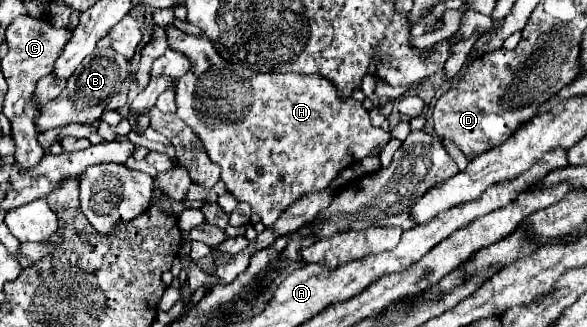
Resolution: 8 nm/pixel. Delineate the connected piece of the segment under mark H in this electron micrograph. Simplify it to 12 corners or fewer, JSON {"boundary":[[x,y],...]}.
{"boundary":[[192,61],[178,117],[266,227],[390,133],[320,75]]}

